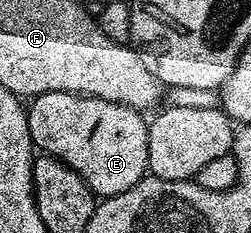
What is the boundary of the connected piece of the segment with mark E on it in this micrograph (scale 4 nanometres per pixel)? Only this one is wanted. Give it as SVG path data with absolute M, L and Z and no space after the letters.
M46 92L31 99L26 113L33 147L78 172L101 199L134 188L148 174L148 122L141 111L86 94Z

